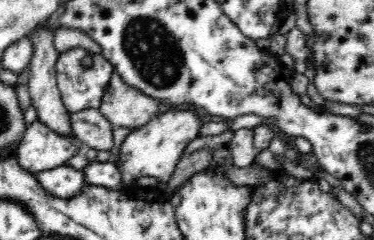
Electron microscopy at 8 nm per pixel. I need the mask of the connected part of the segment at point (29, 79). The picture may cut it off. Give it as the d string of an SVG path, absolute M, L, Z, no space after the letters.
M50 18L27 35L30 38L30 44L32 44L32 58L28 64L23 82L28 88L31 106L34 107L34 111L37 113L37 120L55 132L72 136L73 133L68 119L69 111L62 103L60 92L58 92L58 83L56 82L55 63L61 52L55 49L54 35L55 31L51 29Z

